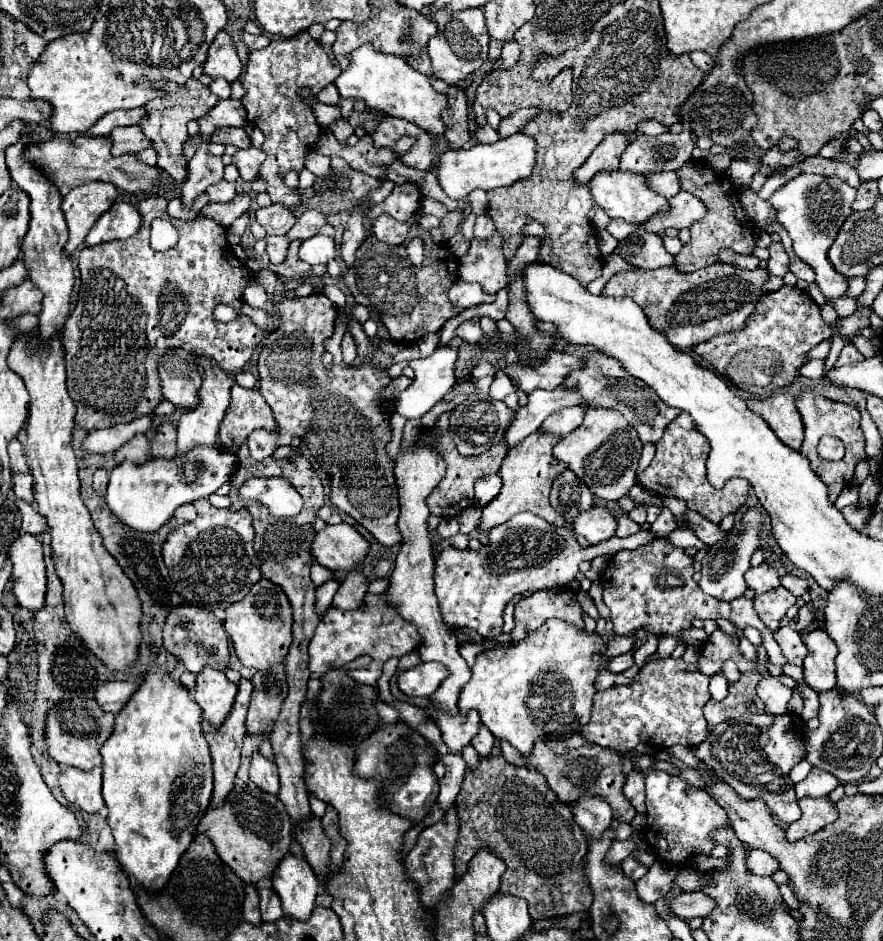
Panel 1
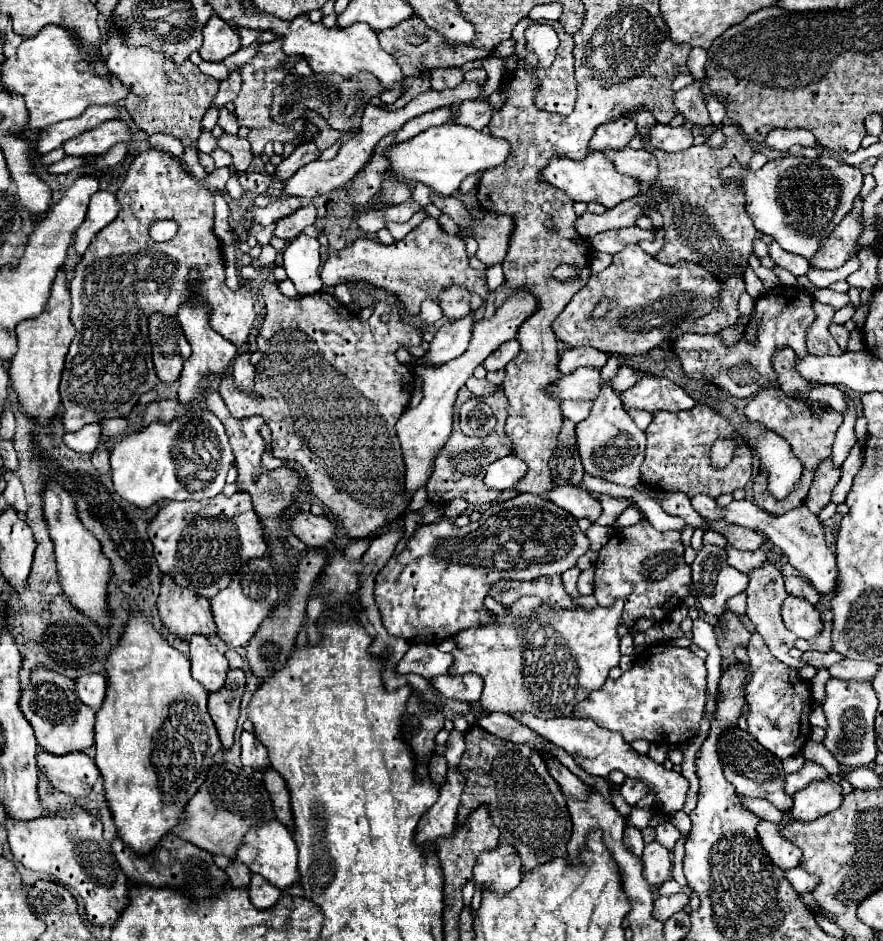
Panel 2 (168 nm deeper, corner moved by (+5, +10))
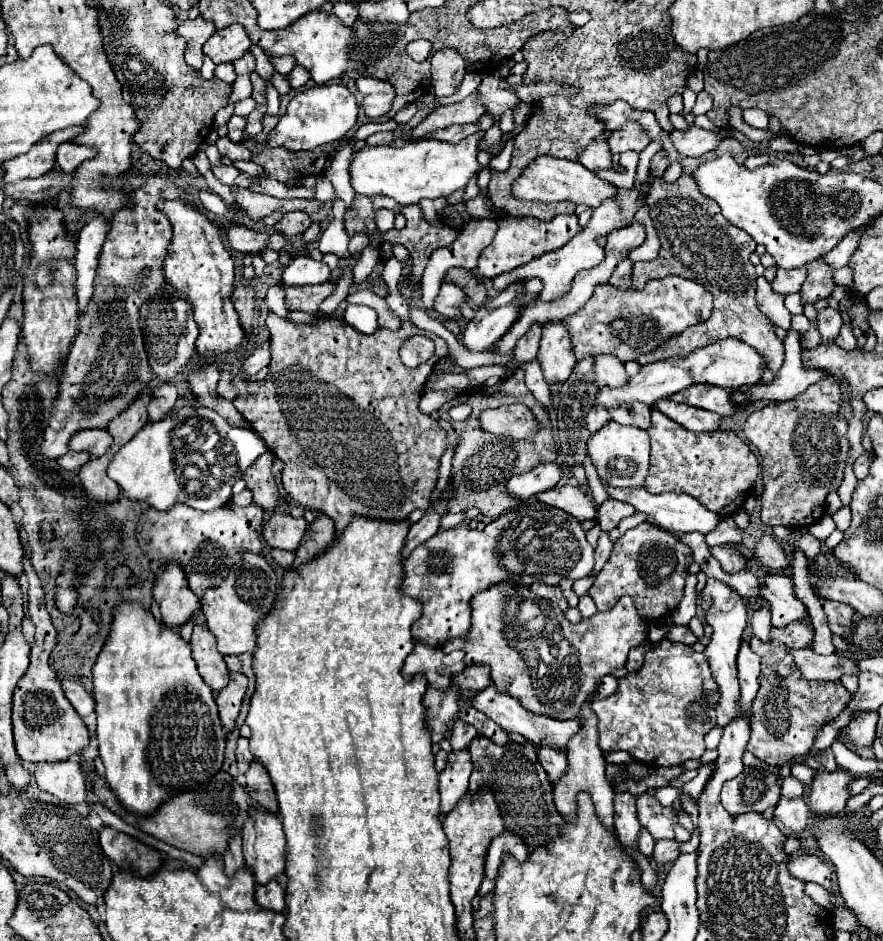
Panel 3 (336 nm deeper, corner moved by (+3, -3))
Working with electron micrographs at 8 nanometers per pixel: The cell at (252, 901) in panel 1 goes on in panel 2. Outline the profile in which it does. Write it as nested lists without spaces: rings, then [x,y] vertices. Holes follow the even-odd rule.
[[[237,858],[231,860],[231,864],[225,868],[225,872],[227,872],[227,876],[229,876],[229,880],[231,880],[231,884],[235,888],[247,888],[249,886],[251,872],[249,872],[249,868],[245,864],[239,864]]]

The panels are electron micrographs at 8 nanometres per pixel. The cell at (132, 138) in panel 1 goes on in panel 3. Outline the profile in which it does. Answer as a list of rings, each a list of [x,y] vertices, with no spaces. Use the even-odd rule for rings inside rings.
[[[65,143],[61,145],[61,149],[57,151],[57,165],[65,175],[71,175],[77,171],[77,167],[87,161],[93,159],[97,155],[97,149],[87,147],[87,145],[77,145],[77,143]]]

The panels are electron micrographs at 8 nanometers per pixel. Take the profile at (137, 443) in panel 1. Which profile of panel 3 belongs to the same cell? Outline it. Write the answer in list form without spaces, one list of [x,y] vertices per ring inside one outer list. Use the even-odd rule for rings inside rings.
[[[87,429],[87,431],[75,433],[69,445],[73,451],[89,451],[91,455],[101,457],[105,455],[111,443],[113,443],[113,437],[111,433],[107,433],[107,429]]]

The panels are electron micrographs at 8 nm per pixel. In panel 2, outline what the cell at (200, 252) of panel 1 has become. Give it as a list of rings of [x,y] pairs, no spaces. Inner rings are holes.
[[[161,150],[141,152],[131,162],[127,178],[117,190],[117,200],[121,204],[119,216],[93,238],[85,256],[77,264],[75,276],[69,284],[73,300],[71,322],[77,328],[77,336],[69,348],[59,388],[61,404],[65,410],[61,418],[65,432],[77,432],[85,424],[93,424],[105,418],[127,416],[137,404],[139,396],[159,384],[147,342],[147,318],[155,310],[167,316],[177,314],[179,304],[191,298],[191,286],[187,284],[187,276],[191,270],[199,270],[203,274],[199,294],[213,308],[211,326],[221,336],[231,340],[235,346],[243,346],[255,320],[251,288],[229,290],[225,284],[225,262],[219,246],[221,242],[213,234],[213,192],[195,178],[191,178],[191,174],[181,166],[177,158]],[[161,218],[175,220],[179,224],[179,230],[167,242],[153,242],[149,238],[149,228]]]

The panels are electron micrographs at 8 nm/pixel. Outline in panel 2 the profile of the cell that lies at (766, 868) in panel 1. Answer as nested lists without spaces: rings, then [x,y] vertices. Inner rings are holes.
[[[761,820],[759,822],[759,840],[761,840],[761,846],[765,848],[765,852],[769,854],[769,858],[773,860],[773,864],[779,866],[781,870],[799,866],[803,852],[799,852],[799,848],[795,844],[791,844],[787,838],[781,836],[779,826]]]

